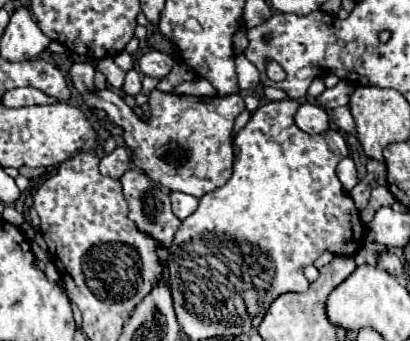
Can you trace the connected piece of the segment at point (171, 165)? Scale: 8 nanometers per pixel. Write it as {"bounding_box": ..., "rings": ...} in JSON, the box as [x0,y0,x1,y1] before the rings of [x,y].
{"bounding_box":[71,64,245,198],"rings":[[[73,64],[71,82],[81,92],[85,104],[95,104],[95,108],[105,110],[110,120],[123,128],[125,146],[131,150],[131,160],[141,168],[153,182],[167,188],[169,192],[183,192],[195,198],[223,186],[233,172],[233,126],[237,116],[245,110],[243,98],[233,96],[177,96],[161,98],[167,94],[157,94],[159,104],[151,106],[151,116],[147,120],[137,118],[137,114],[127,106],[123,97],[111,90],[93,92],[95,68],[91,64]]]}

